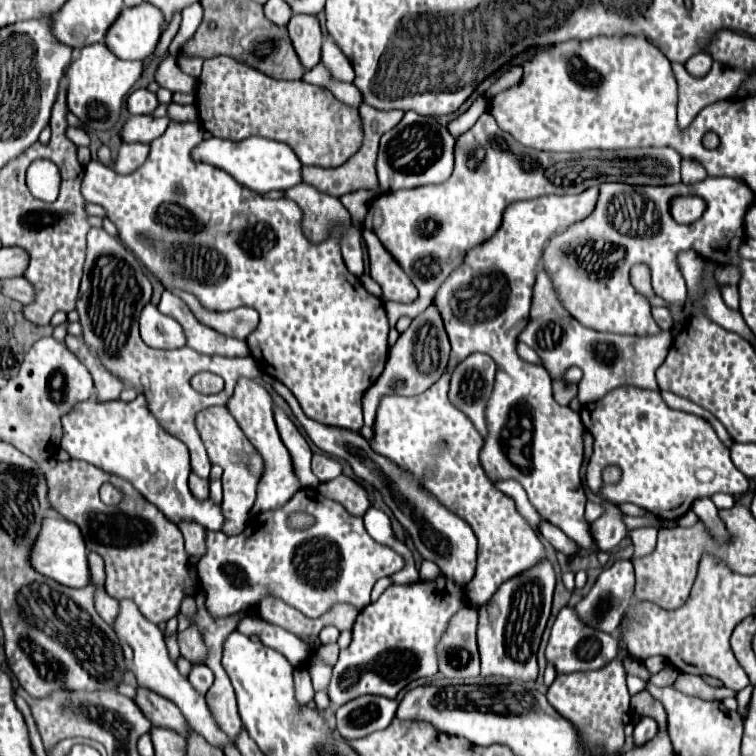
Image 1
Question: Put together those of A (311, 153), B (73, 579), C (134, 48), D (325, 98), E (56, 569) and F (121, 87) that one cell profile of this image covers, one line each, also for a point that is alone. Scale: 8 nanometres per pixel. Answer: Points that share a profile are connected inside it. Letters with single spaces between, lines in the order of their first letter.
A D
B E
C
F

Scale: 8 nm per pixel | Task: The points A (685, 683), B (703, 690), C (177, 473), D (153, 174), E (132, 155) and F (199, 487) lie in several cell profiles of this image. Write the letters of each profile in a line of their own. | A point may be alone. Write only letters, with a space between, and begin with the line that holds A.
A B
C
D
E
F

